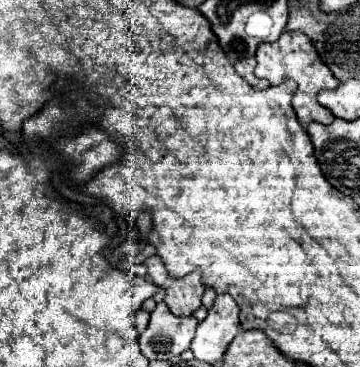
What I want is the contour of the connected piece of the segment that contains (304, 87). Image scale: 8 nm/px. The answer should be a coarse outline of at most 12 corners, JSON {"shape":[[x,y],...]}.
{"shape":[[298,30],[256,50],[258,78],[298,84],[302,126],[334,116],[316,94],[338,80]]}

